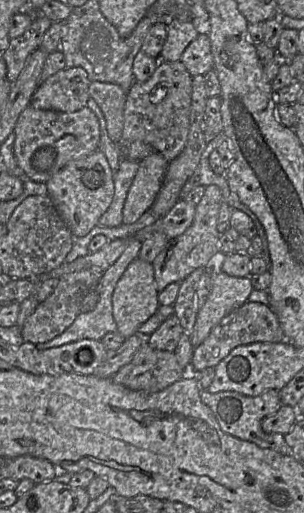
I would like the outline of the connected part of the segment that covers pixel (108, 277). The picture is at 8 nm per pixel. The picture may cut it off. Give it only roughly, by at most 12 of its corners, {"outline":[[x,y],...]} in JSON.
{"outline":[[133,240],[102,274],[99,300],[62,334],[35,344],[45,350],[117,331],[113,292],[142,241]]}

